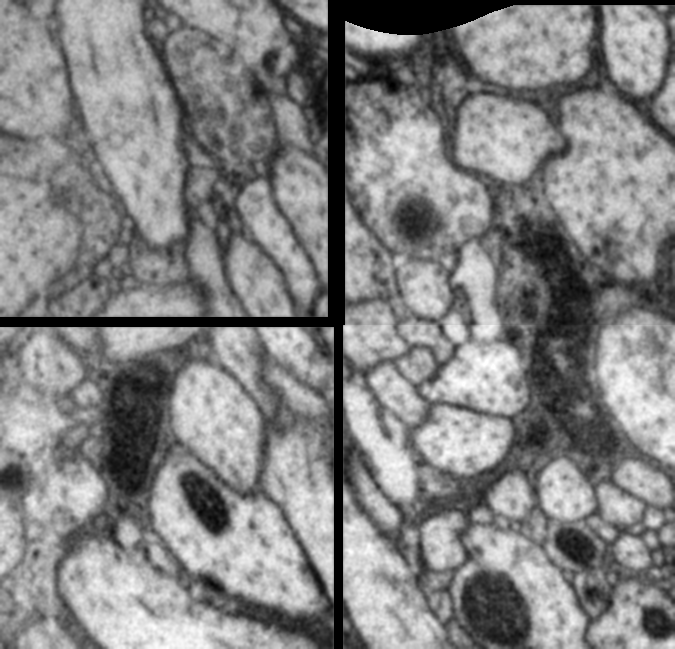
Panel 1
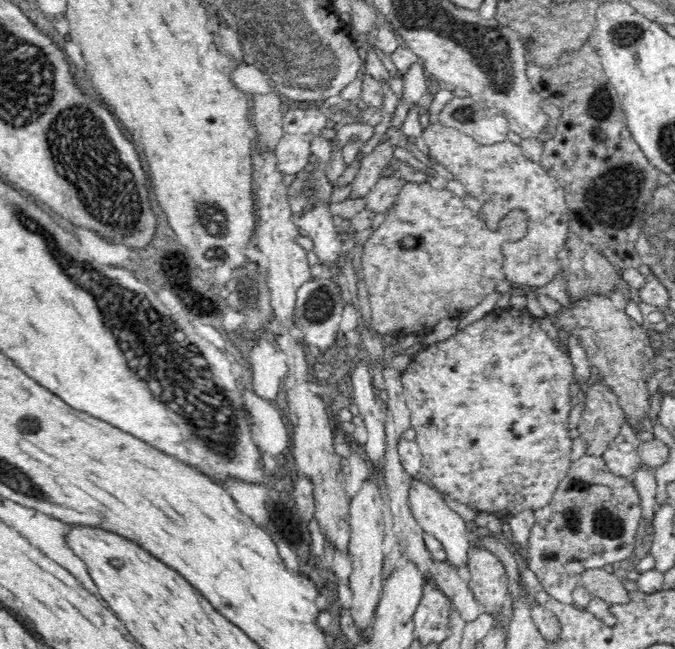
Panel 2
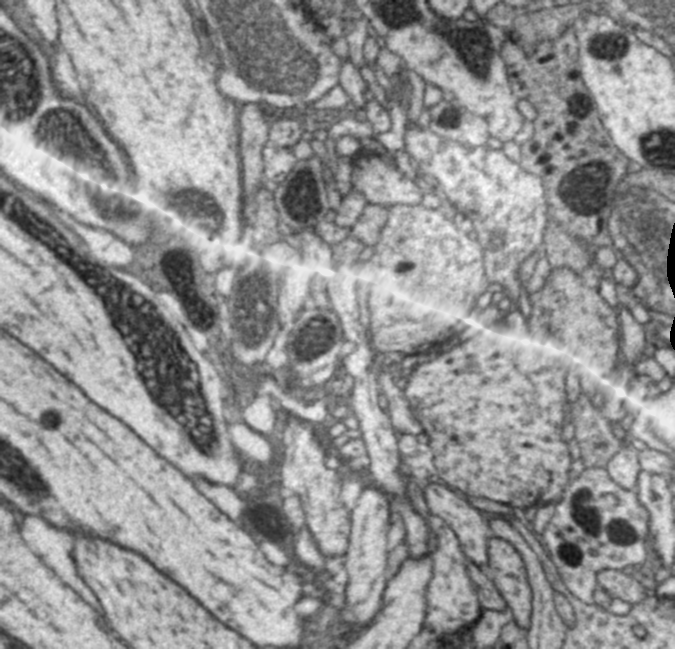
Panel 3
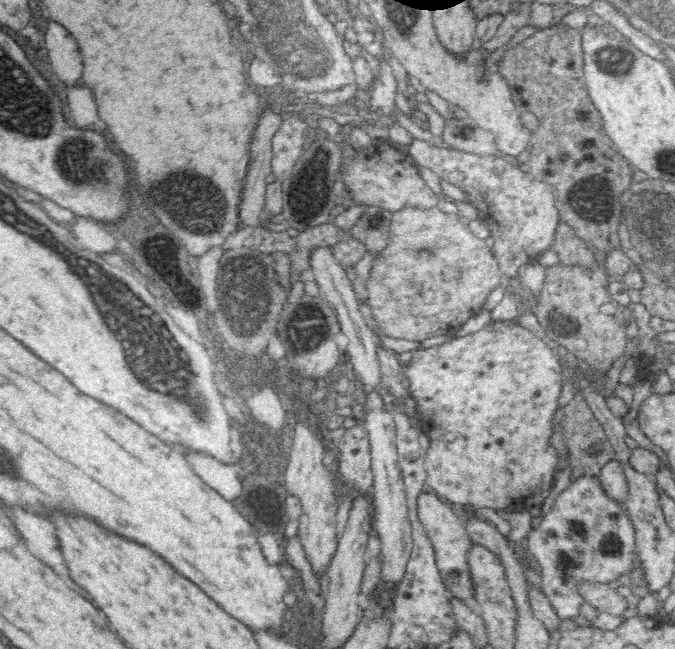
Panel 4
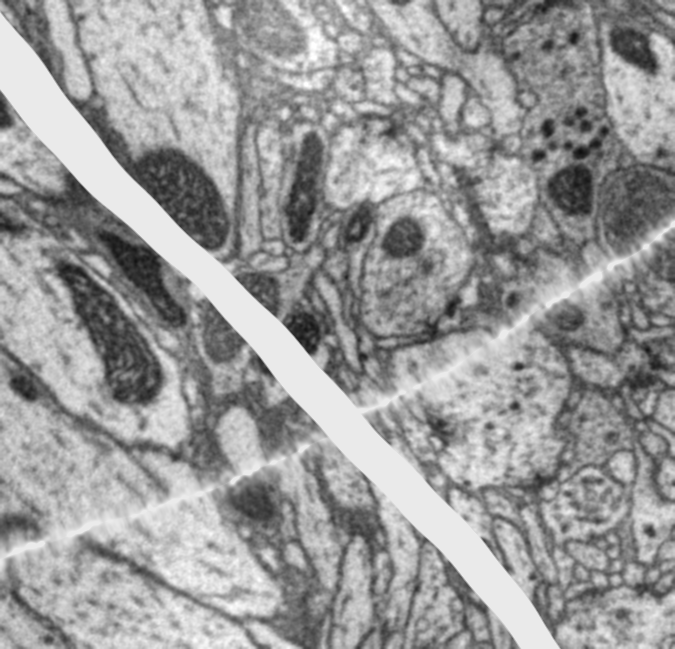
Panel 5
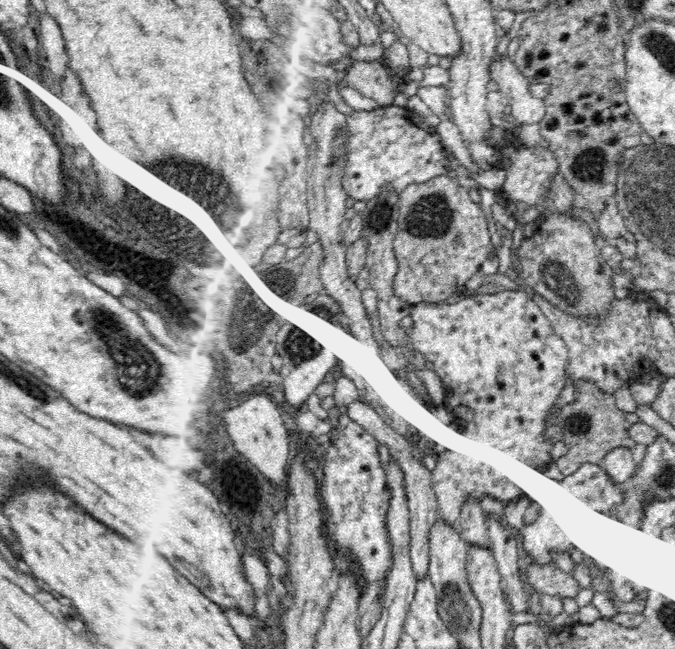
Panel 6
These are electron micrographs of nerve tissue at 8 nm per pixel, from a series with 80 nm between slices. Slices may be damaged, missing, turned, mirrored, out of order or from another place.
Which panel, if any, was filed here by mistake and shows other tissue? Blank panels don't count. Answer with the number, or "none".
1

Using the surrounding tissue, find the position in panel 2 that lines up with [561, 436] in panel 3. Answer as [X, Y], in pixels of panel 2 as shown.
[558, 428]

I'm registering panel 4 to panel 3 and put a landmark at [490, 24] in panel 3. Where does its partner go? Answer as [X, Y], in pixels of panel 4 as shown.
[496, 44]

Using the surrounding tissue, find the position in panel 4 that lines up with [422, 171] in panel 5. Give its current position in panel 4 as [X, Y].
[434, 191]

